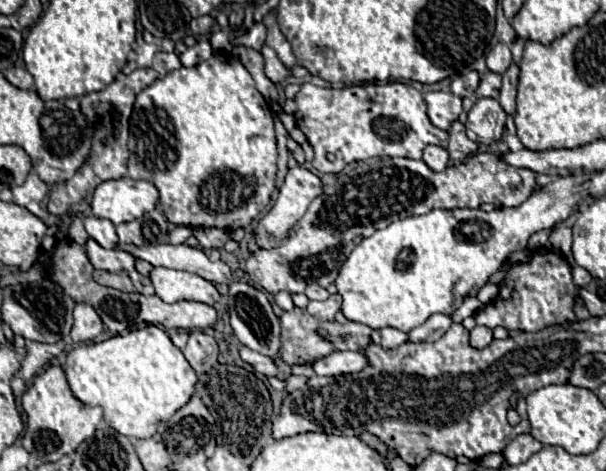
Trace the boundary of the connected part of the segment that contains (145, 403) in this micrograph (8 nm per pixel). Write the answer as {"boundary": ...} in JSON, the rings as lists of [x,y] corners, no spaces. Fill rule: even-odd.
{"boundary":[[[148,325],[128,335],[118,335],[102,343],[76,345],[66,359],[64,373],[76,399],[90,407],[104,409],[104,421],[126,437],[148,439],[162,421],[168,421],[184,407],[196,383],[196,373],[182,351],[170,341],[166,331]]]}

